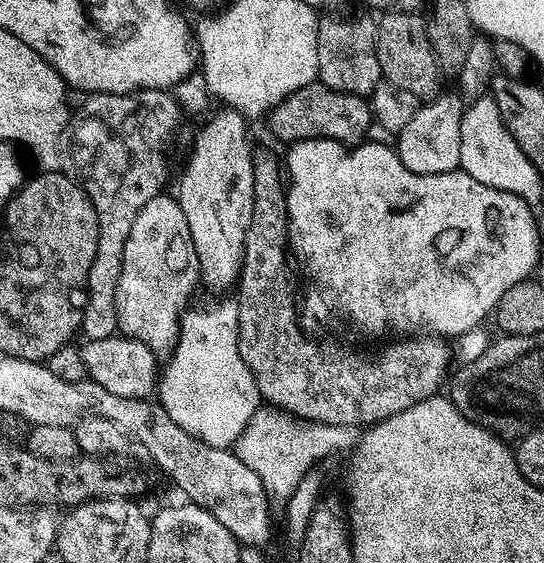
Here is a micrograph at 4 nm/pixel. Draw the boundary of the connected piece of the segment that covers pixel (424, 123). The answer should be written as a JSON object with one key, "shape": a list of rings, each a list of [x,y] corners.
{"shape":[[[454,91],[441,92],[435,99],[421,104],[413,120],[397,132],[394,150],[402,165],[419,175],[457,170],[461,161],[461,119],[465,106],[461,95]]]}

